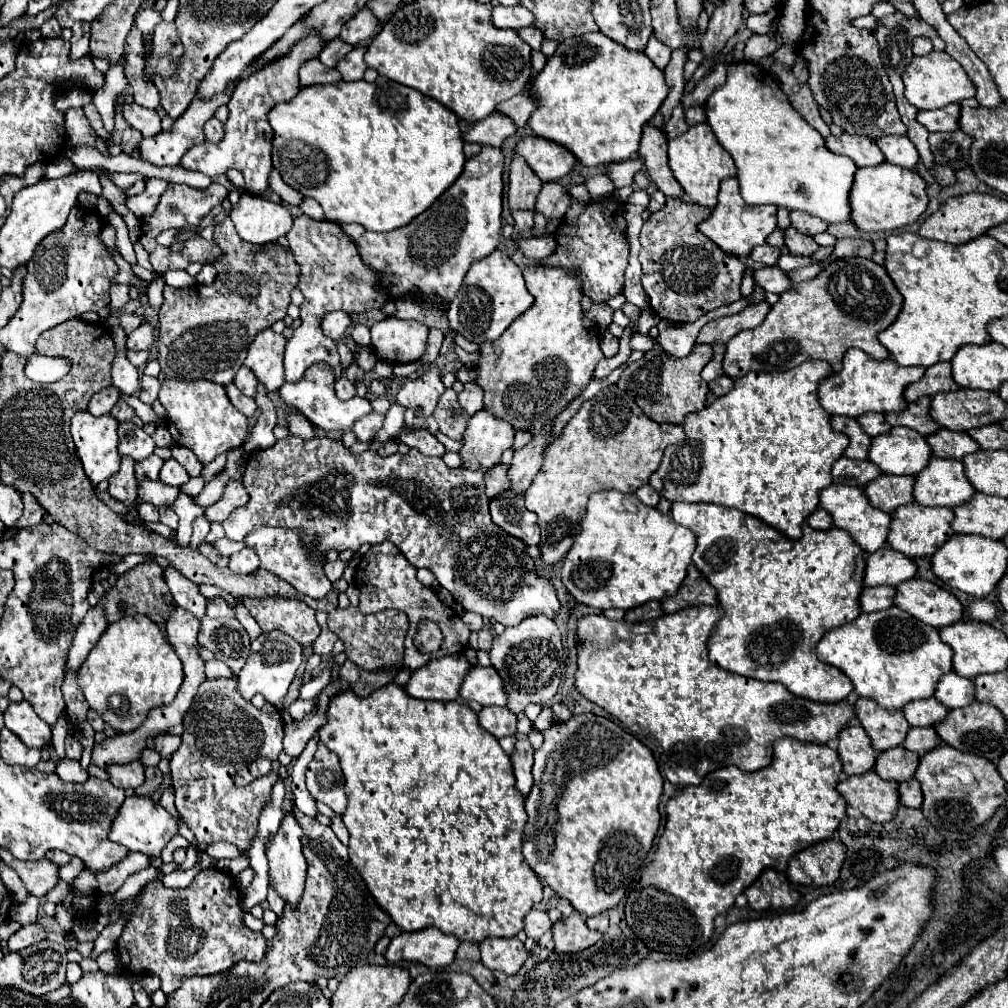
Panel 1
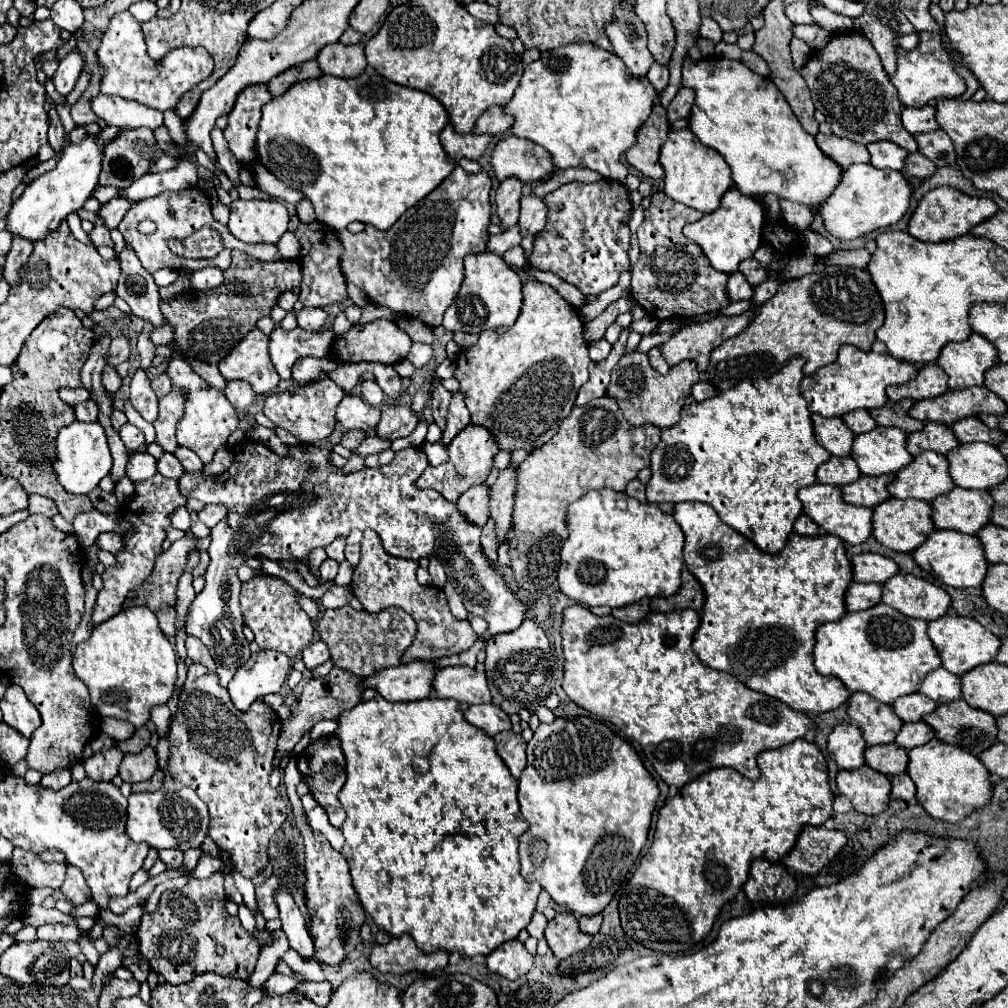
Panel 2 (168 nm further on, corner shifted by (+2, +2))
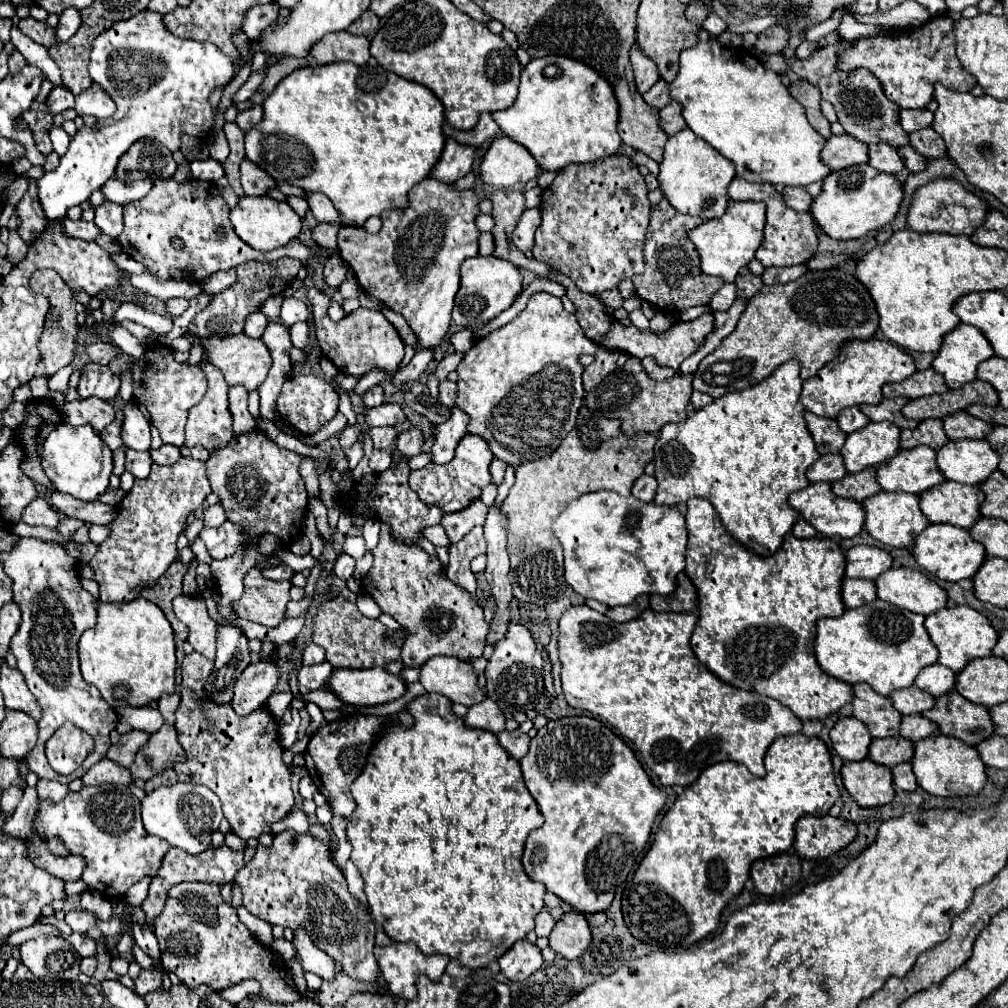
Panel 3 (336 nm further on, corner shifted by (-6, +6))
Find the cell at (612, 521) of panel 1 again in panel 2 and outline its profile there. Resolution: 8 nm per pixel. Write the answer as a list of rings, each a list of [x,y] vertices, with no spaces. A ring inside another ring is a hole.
[[[610,488],[592,490],[580,500],[568,506],[566,514],[568,540],[560,550],[560,570],[558,584],[560,590],[582,606],[608,606],[620,608],[638,602],[644,596],[672,596],[680,588],[680,572],[684,568],[682,548],[684,532],[672,518],[672,514],[662,512],[656,504],[638,502],[624,492],[614,492]]]

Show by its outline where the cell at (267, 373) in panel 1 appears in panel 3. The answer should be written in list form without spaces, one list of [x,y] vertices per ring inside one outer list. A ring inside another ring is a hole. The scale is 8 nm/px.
[[[240,332],[232,338],[208,338],[204,340],[204,348],[208,350],[208,362],[218,366],[228,382],[228,386],[242,384],[248,390],[258,390],[258,386],[268,376],[268,370],[272,368],[272,358],[268,354],[268,348],[264,346],[262,338],[250,338],[248,334]]]

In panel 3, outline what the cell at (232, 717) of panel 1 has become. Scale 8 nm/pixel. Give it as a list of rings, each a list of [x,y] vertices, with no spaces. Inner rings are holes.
[[[198,652],[188,654],[182,662],[182,700],[176,710],[176,730],[186,760],[172,768],[180,782],[204,784],[216,792],[224,818],[236,836],[244,840],[260,838],[262,834],[272,834],[272,824],[284,820],[294,806],[290,772],[282,762],[278,720],[266,706],[248,716],[238,716],[230,704],[214,702],[204,690],[212,670],[214,662]]]

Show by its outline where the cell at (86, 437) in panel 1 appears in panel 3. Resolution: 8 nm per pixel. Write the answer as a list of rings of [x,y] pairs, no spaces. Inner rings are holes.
[[[68,422],[60,424],[44,440],[42,466],[54,484],[54,490],[72,494],[78,500],[96,500],[108,490],[108,478],[112,474],[112,450],[104,444],[100,434],[90,426],[72,426]]]

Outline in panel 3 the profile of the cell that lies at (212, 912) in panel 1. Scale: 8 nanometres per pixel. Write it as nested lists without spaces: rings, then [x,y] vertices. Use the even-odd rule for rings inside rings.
[[[180,882],[180,884],[172,886],[172,890],[168,892],[168,900],[166,900],[166,906],[164,906],[162,914],[154,918],[152,930],[154,930],[154,934],[158,938],[158,944],[160,944],[162,966],[168,972],[176,972],[180,982],[186,984],[188,988],[196,988],[200,984],[208,984],[208,986],[212,986],[216,990],[224,990],[224,988],[234,986],[234,984],[238,984],[242,980],[254,978],[254,980],[260,982],[260,986],[262,986],[260,994],[266,1000],[272,1000],[272,1002],[296,1002],[300,998],[300,992],[294,990],[294,986],[288,984],[288,972],[276,966],[274,952],[270,948],[266,948],[264,944],[260,944],[250,934],[250,930],[238,920],[238,914],[234,912],[234,908],[224,902],[218,884]]]

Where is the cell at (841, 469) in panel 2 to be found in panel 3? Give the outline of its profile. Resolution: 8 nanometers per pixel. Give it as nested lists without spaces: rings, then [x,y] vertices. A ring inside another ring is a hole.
[[[826,454],[820,456],[806,472],[810,482],[836,482],[848,476],[848,470],[844,466],[842,454]]]

